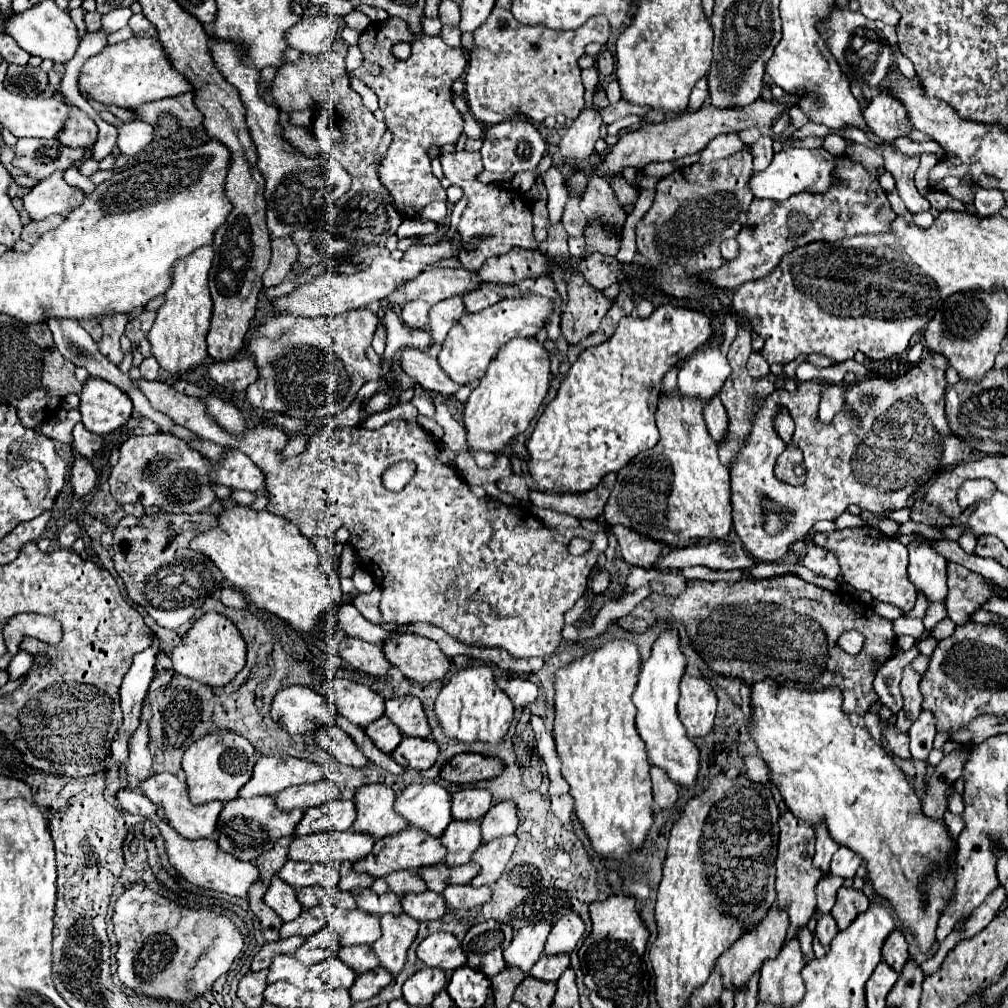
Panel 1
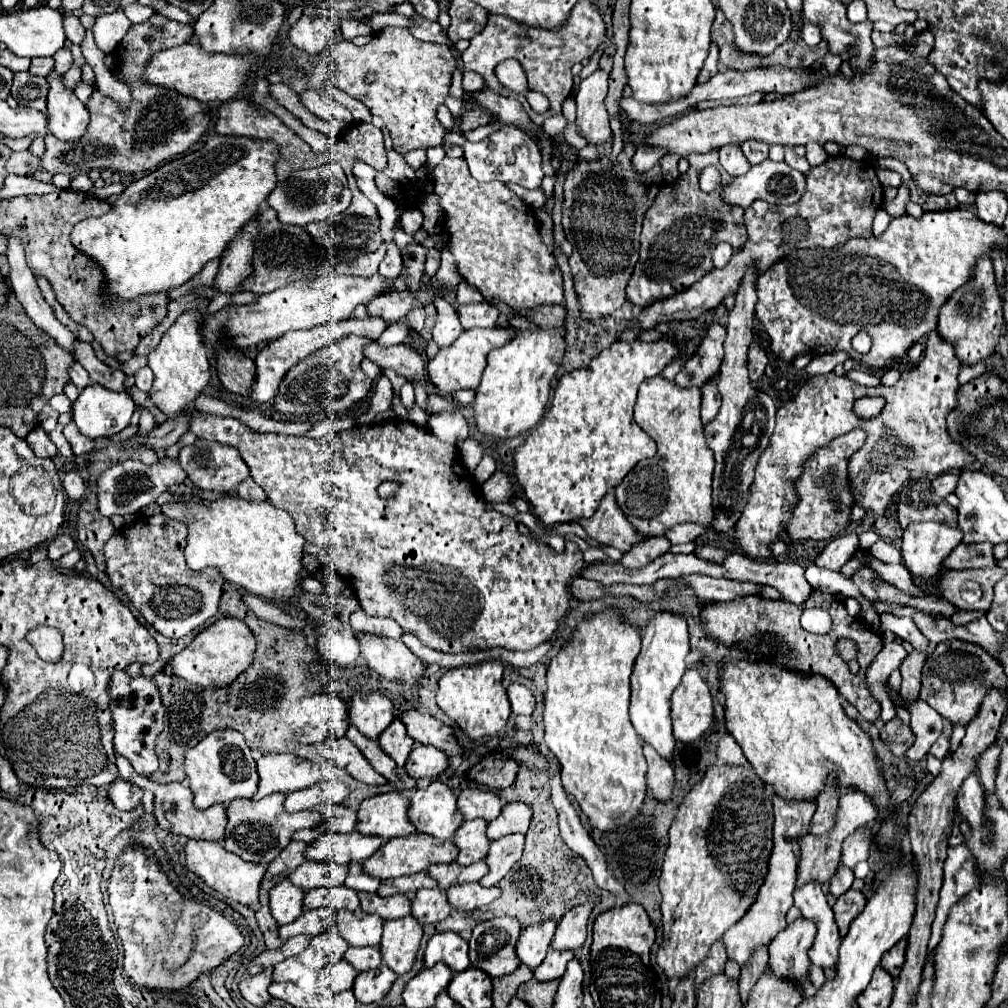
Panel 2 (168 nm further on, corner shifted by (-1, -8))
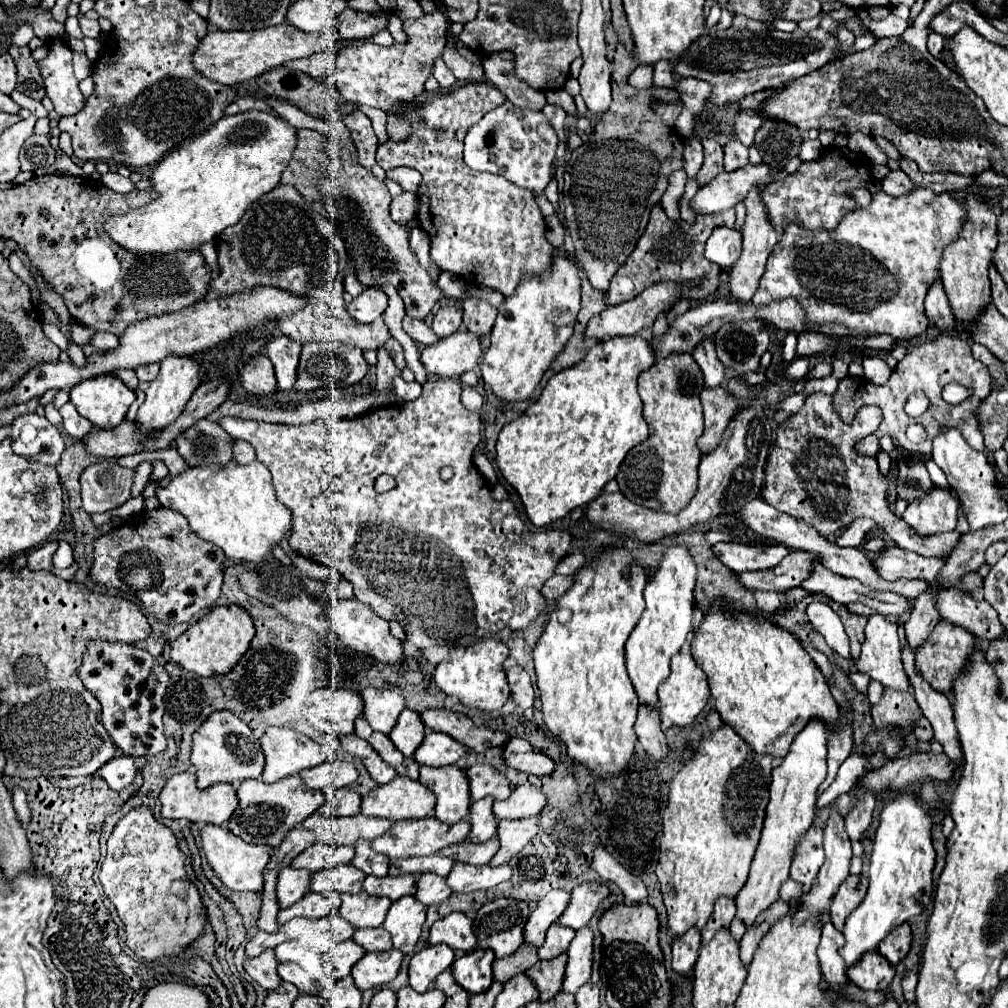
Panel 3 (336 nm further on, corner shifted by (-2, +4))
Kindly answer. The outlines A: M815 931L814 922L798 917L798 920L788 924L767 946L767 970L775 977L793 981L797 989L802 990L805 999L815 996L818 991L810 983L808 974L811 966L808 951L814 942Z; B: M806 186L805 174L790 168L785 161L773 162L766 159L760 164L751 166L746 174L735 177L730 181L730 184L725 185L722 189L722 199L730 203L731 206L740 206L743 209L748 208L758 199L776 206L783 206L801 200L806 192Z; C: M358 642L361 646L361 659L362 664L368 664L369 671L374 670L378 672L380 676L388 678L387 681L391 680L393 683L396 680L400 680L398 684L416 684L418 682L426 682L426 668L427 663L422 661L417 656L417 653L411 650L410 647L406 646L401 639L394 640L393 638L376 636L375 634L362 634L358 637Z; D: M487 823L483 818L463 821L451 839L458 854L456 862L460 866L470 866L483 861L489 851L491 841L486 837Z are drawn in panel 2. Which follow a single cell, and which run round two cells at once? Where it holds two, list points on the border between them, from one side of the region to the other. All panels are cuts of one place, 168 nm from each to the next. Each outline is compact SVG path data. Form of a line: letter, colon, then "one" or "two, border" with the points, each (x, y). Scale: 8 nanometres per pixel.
A: one
B: one
C: one
D: one

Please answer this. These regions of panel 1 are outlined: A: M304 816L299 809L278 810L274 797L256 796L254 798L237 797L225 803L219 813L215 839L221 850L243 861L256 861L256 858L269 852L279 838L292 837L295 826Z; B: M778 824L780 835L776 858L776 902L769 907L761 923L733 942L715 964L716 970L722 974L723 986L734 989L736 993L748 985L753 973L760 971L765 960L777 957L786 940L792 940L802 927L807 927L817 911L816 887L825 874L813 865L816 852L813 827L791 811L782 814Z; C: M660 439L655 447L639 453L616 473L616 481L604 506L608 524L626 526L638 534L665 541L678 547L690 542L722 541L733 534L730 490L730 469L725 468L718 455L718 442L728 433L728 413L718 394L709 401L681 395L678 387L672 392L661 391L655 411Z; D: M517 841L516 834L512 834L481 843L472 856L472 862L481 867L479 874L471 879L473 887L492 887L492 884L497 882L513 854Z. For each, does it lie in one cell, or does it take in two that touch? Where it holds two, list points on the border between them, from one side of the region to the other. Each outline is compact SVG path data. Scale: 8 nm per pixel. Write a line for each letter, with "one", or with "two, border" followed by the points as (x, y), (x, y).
A: one
B: two, border (777, 900), (777, 903), (788, 915), (789, 924), (785, 934), (786, 939)
C: two, border (705, 402), (702, 407), (703, 421), (708, 434), (717, 443)
D: one

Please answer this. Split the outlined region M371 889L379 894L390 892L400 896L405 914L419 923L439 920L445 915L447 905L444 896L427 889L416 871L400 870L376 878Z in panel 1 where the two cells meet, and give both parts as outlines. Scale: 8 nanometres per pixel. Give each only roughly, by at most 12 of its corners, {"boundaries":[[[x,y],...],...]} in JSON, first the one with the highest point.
{"boundaries":[[[400,870],[376,878],[375,893],[425,892],[427,885],[416,871]],[[433,890],[400,897],[402,909],[419,923],[439,920],[446,901]]]}

